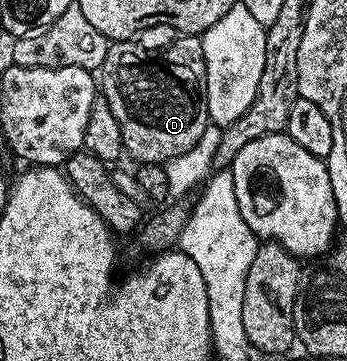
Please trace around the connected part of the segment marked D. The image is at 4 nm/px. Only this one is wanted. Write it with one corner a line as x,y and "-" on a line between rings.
182,34
155,56
142,57
134,52
134,40
115,40
110,45
100,69
100,92
108,102
116,122
120,122
120,134
124,138
124,152
138,164
161,164
192,150
207,125
211,123
206,101
206,55
202,37
198,34

